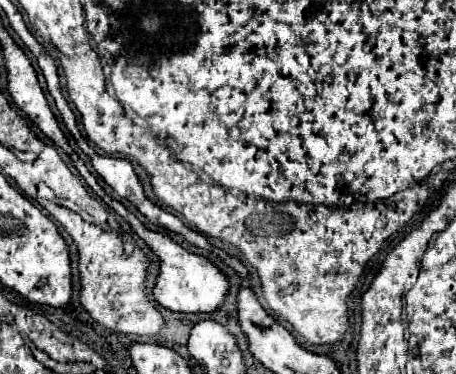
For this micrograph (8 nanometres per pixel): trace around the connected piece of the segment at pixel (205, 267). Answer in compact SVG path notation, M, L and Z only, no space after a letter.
M78 157L78 163L74 163L76 165L76 169L80 171L80 175L84 177L84 181L90 185L90 189L104 201L104 203L108 203L122 219L126 219L128 223L130 223L130 227L132 227L132 231L142 239L142 241L146 241L146 245L152 249L152 253L160 259L160 273L158 273L158 277L156 277L156 285L154 285L154 299L162 305L162 307L166 307L166 309L172 309L172 311L182 311L182 313L206 313L206 311L214 311L214 309L218 309L220 305L222 305L222 301L224 301L224 295L228 293L228 279L224 277L224 273L220 273L206 257L202 257L202 255L196 255L196 253L190 253L190 251L186 251L184 247L180 247L178 243L174 243L168 235L162 235L162 233L156 233L156 231L150 231L150 229L146 229L130 211L126 211L126 207L120 203L120 201L116 201L116 199L112 199L112 197L108 197L106 193L104 193L104 189L98 185L98 181L96 181L96 177L86 169L86 165L84 165L84 161Z

